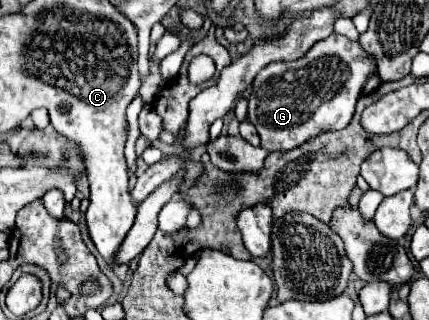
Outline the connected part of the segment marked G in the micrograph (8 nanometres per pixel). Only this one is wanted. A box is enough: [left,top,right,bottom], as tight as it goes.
[247,34,375,152]

